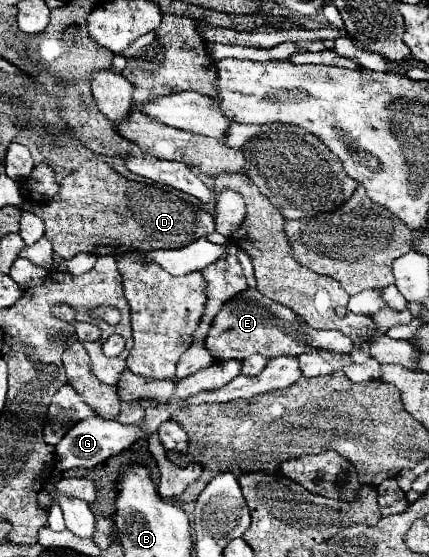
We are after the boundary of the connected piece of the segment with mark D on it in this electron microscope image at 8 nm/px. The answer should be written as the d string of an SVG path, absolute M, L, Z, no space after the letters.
M93 159L71 171L59 183L53 199L45 203L25 201L21 207L43 219L53 251L63 259L71 259L77 253L117 257L129 251L185 247L215 231L213 217L195 205L191 197L175 189L129 181L105 161Z

